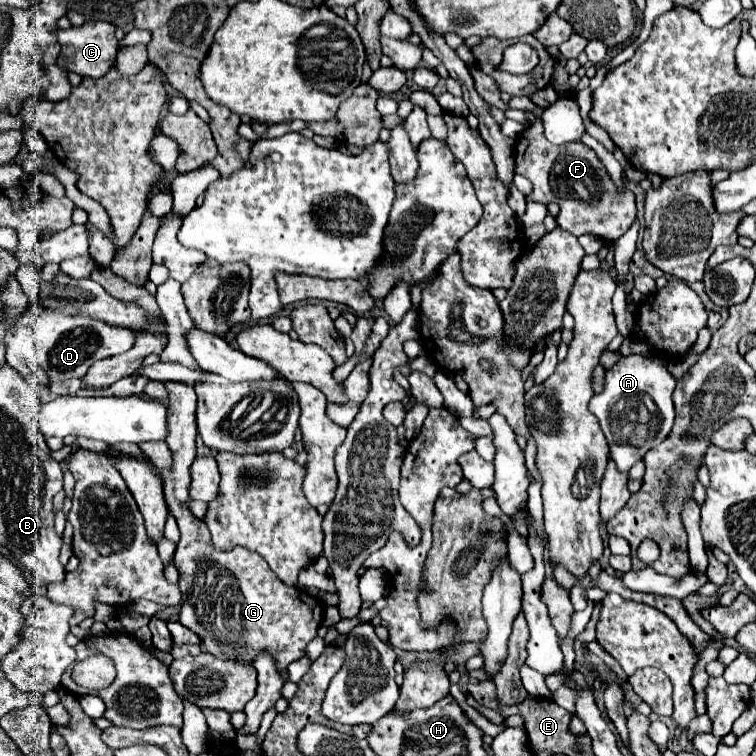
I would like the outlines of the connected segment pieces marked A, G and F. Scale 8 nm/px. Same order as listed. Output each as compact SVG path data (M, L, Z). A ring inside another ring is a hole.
M630 354L620 358L612 368L606 370L604 390L590 400L590 412L598 418L602 432L610 444L610 456L620 472L628 472L638 460L644 458L644 454L652 446L660 444L672 430L674 386L676 380L666 370L666 362L662 358L646 358L640 354ZM648 398L654 402L656 412L646 412L646 410L638 412L638 406L646 404ZM630 422L634 422L634 428L638 430L636 434L626 432L626 426Z
M166 382L168 390L166 444L174 452L172 470L160 470L164 478L164 494L170 514L180 528L180 542L174 552L174 566L180 572L178 584L182 590L180 622L200 634L204 650L222 658L252 664L254 658L268 650L286 676L290 662L306 654L306 646L316 638L322 624L324 606L318 598L304 594L294 586L286 586L274 576L268 562L246 548L234 548L232 552L216 552L210 544L208 528L202 520L194 518L186 506L190 486L190 464L196 458L197 395L192 386L182 382Z
M540 120L528 126L516 142L516 174L526 176L534 184L534 192L546 192L542 198L544 204L550 200L558 202L558 226L574 236L592 232L604 242L614 242L636 220L634 194L628 188L624 188L624 192L616 192L616 186L612 184L612 178L608 176L596 152L582 142L564 146L550 144L544 138L544 126Z

